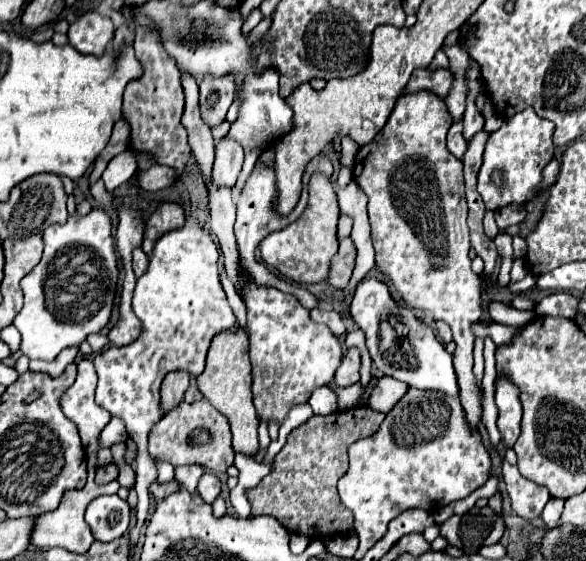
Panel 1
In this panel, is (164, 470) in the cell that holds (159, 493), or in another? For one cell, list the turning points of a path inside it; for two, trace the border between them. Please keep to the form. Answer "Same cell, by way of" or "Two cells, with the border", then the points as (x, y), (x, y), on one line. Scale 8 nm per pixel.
Two cells, with the border (157, 480), (158, 482), (166, 483), (172, 481), (174, 478)

